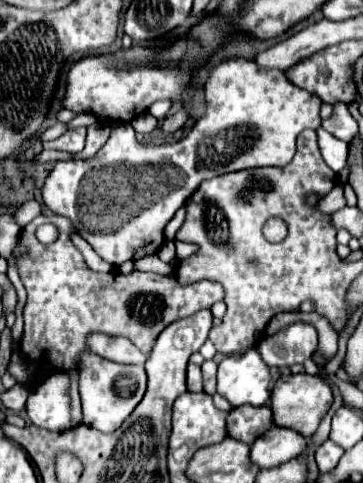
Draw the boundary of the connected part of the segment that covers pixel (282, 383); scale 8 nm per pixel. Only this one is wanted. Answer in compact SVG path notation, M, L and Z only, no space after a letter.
M281 375L275 381L275 387L271 389L271 411L273 411L273 423L279 427L287 427L293 431L299 431L303 437L311 437L321 419L327 415L331 407L331 387L319 377L319 375Z

